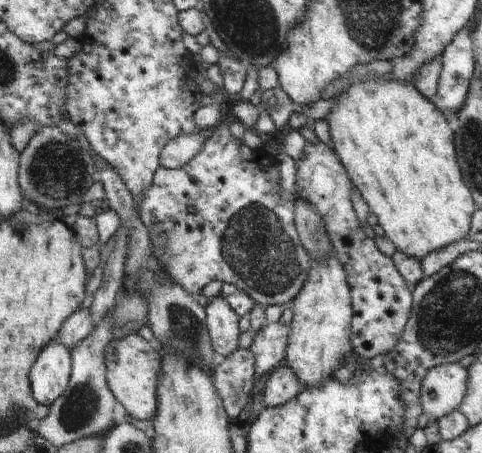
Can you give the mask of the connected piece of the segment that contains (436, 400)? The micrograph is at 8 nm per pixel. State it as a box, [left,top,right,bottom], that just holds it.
[418,363,466,420]

